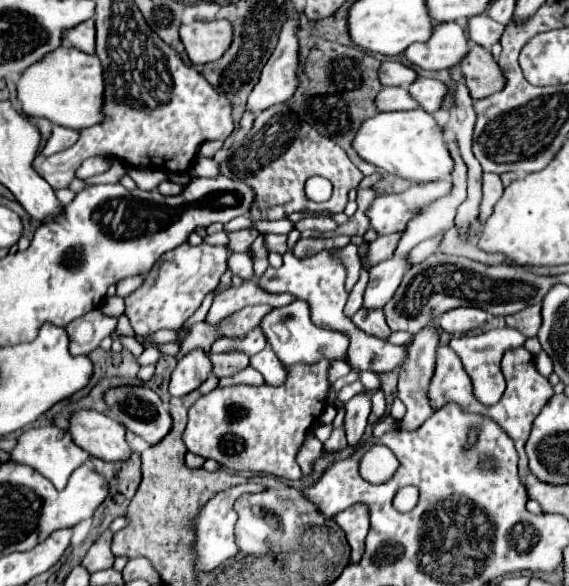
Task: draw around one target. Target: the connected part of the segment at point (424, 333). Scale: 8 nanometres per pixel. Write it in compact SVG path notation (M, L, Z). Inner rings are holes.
M430 324L430 326L424 326L412 346L410 346L410 354L408 354L408 360L406 360L406 366L400 380L398 380L398 398L406 404L408 412L406 416L400 420L400 428L402 430L418 430L418 426L422 426L426 422L426 418L430 418L436 410L430 406L430 398L428 398L428 386L430 386L430 378L432 378L432 372L434 372L434 362L436 362L436 350L438 350L438 340L440 340L440 334L438 334L438 324Z

